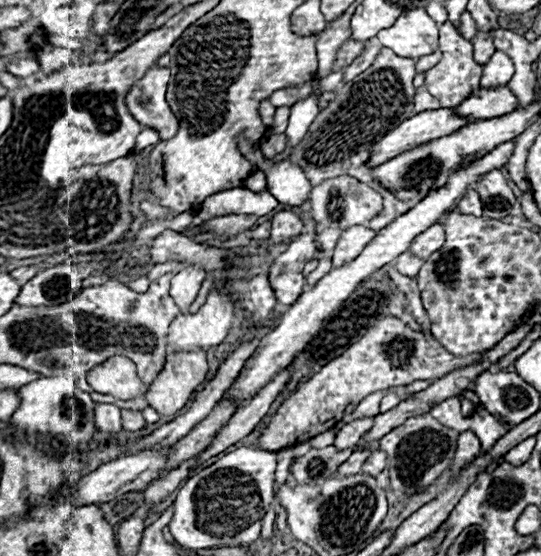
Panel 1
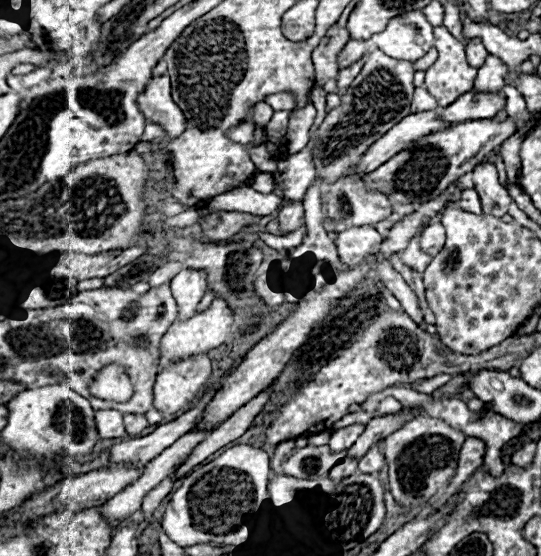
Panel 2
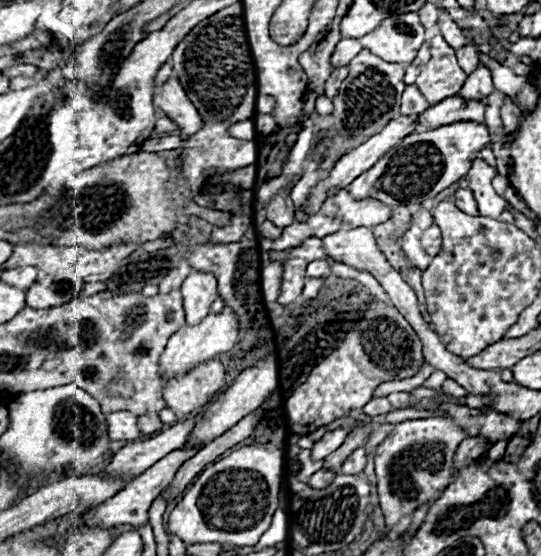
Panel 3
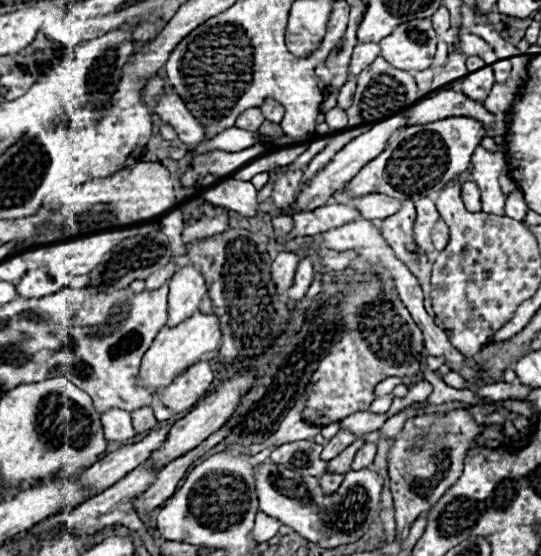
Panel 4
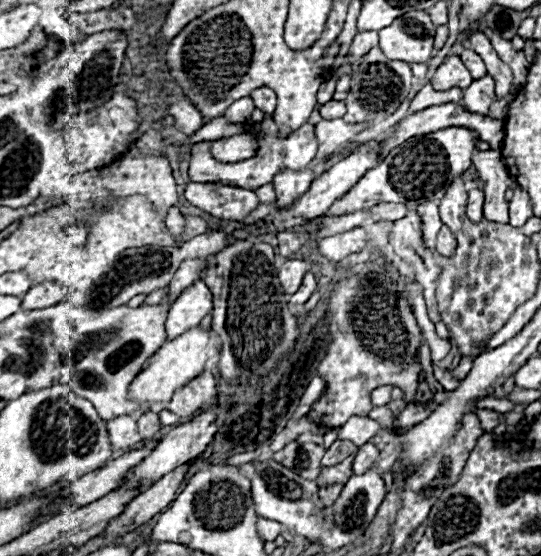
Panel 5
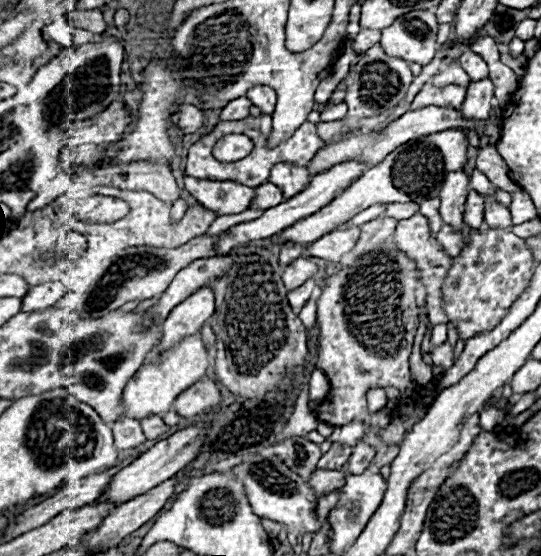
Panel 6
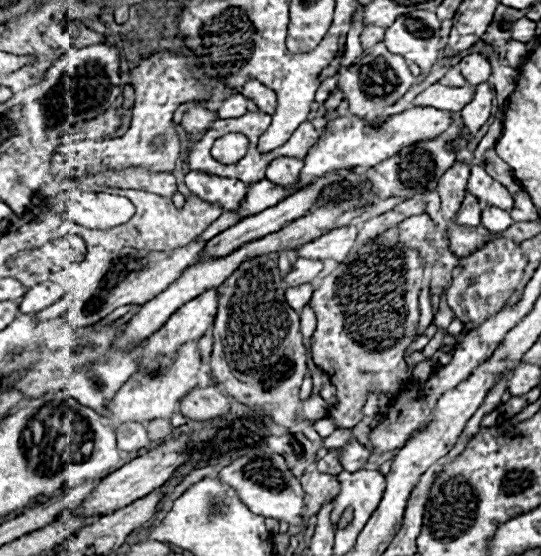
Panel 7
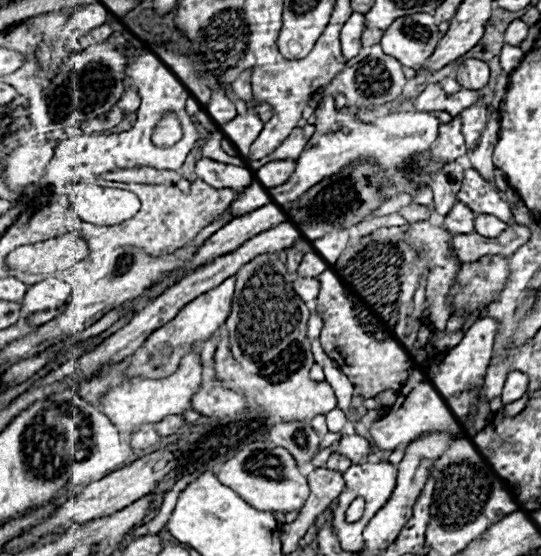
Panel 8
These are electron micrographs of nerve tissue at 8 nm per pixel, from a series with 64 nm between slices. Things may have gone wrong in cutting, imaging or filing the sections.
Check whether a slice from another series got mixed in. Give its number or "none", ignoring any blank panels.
none

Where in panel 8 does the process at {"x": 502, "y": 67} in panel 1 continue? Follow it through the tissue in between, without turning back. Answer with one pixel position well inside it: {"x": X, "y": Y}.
{"x": 475, "y": 120}

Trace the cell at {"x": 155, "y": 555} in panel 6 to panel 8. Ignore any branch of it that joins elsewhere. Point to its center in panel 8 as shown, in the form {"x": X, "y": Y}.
{"x": 143, "y": 550}

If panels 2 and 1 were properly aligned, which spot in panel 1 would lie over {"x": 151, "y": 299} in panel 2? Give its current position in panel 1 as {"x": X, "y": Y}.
{"x": 149, "y": 300}

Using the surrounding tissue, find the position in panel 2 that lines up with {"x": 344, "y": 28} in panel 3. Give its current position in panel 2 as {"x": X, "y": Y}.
{"x": 354, "y": 27}

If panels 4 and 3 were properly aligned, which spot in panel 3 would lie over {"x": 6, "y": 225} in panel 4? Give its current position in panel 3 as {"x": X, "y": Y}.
{"x": 7, "y": 213}

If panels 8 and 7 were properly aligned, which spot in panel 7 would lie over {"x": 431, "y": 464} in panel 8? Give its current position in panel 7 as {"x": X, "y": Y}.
{"x": 422, "y": 472}

